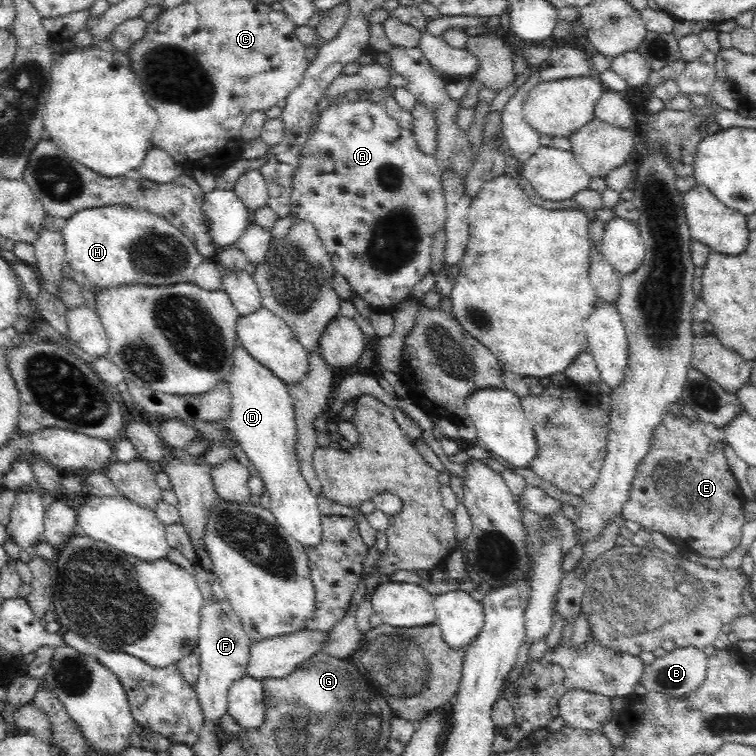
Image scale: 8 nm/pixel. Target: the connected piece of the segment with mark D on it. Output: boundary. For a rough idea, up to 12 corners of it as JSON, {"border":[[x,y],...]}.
{"border":[[237,344],[226,422],[307,550],[323,537],[293,398]]}

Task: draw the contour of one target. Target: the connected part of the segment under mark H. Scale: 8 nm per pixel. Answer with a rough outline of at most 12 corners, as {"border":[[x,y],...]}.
{"border":[[140,209],[61,222],[70,279],[94,294],[192,282],[203,261]]}

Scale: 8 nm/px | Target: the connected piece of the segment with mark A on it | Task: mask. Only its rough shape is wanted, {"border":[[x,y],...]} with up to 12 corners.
{"border":[[384,101],[317,114],[288,190],[390,312],[430,272],[440,167]]}

